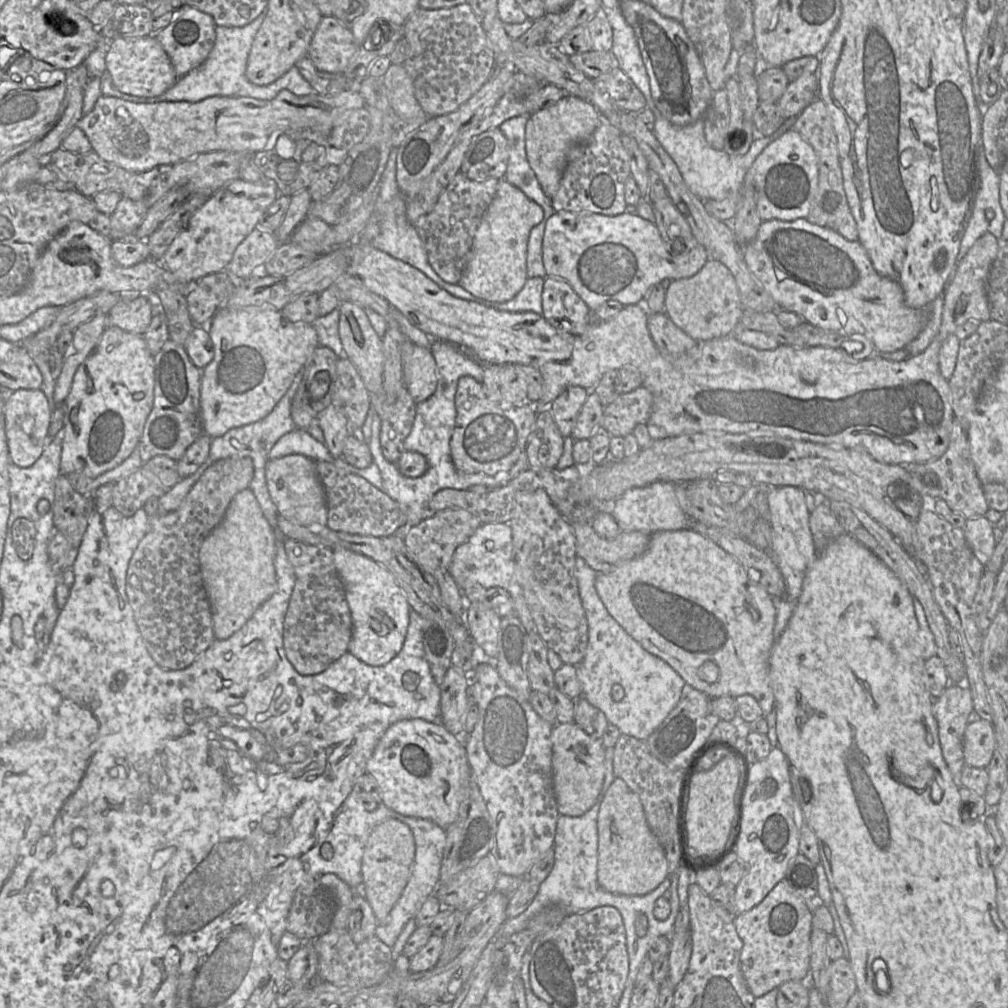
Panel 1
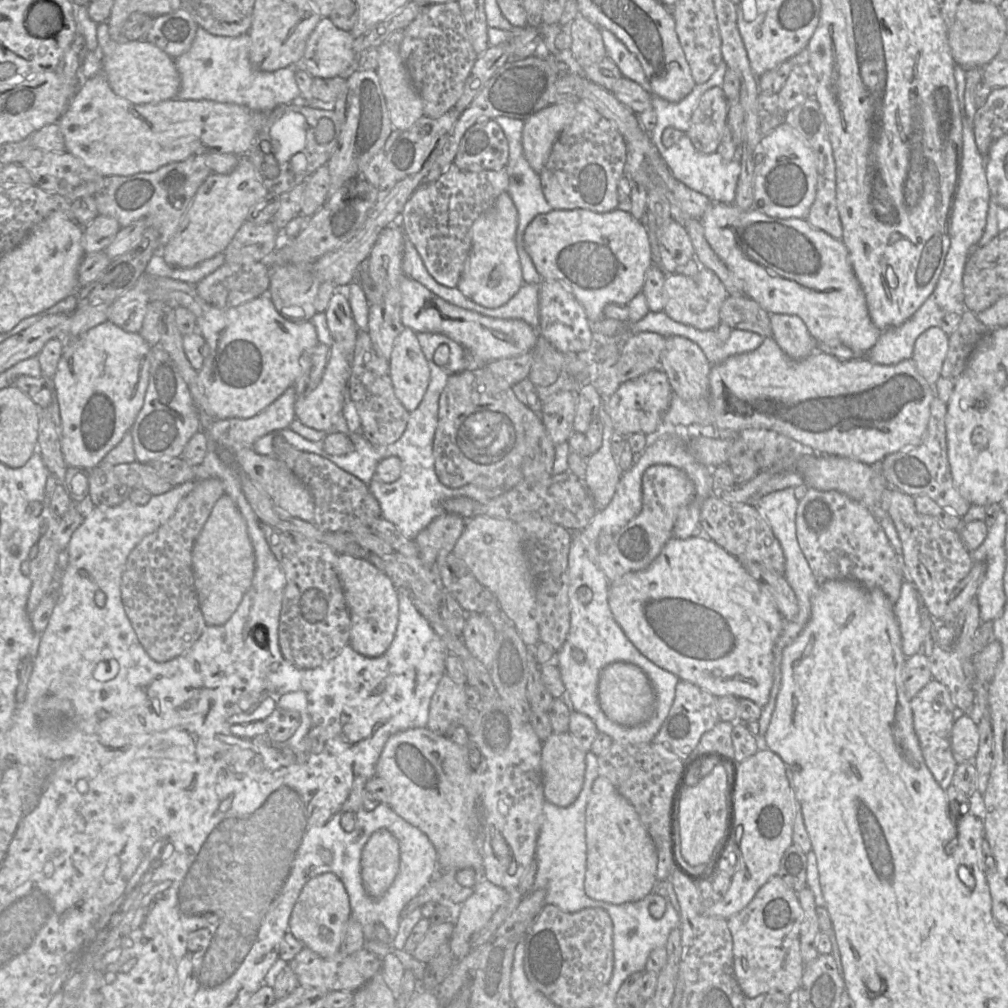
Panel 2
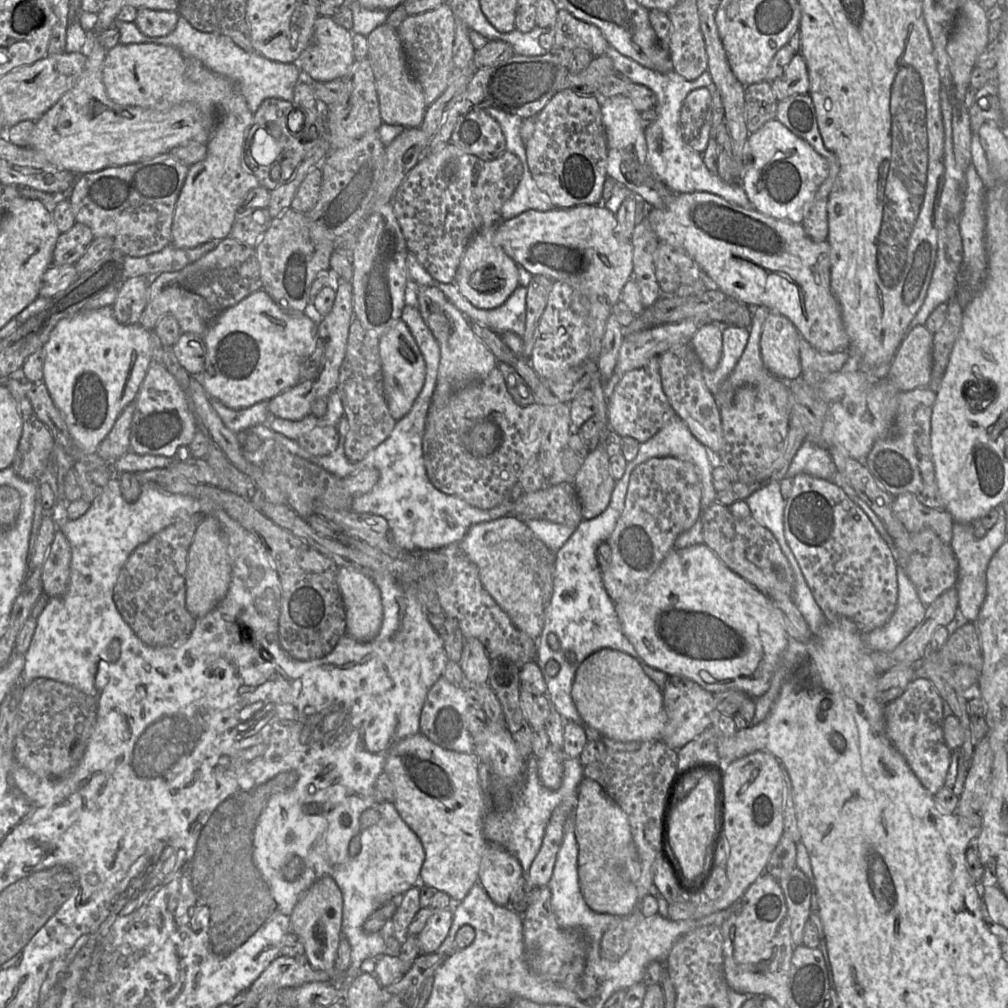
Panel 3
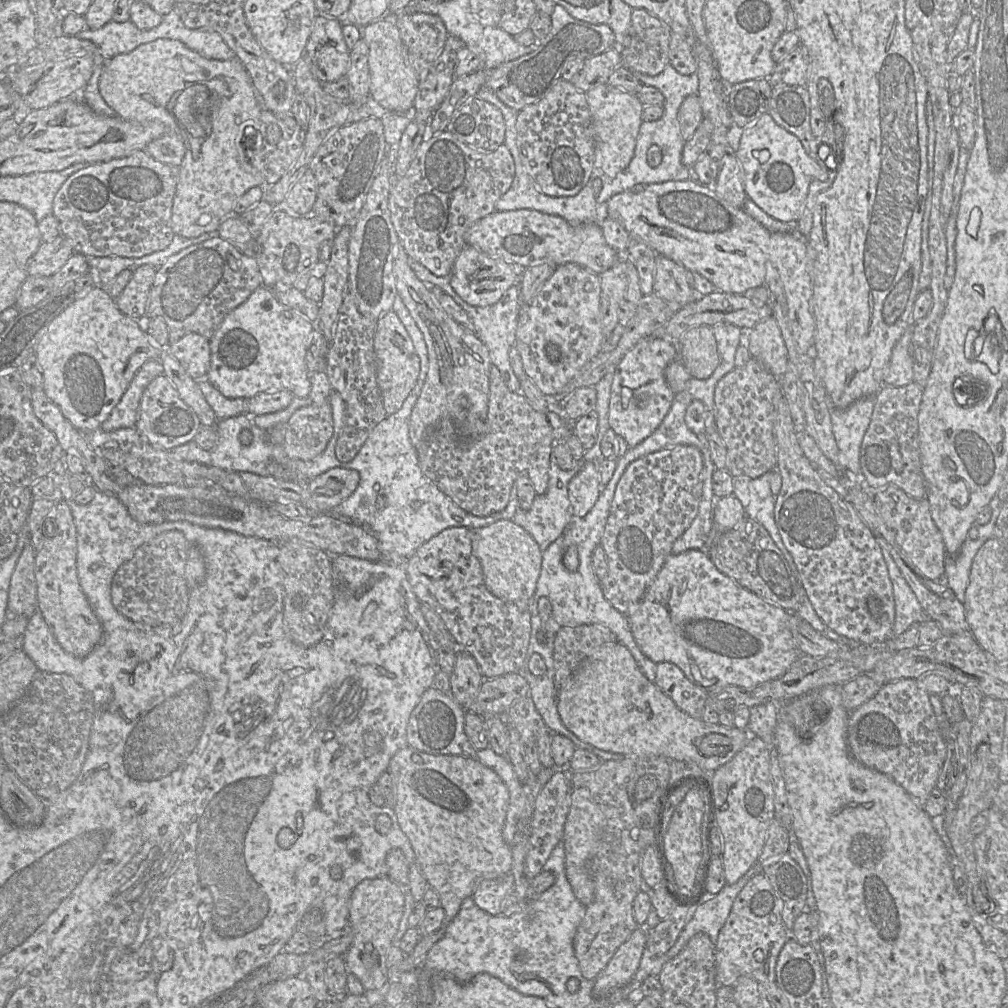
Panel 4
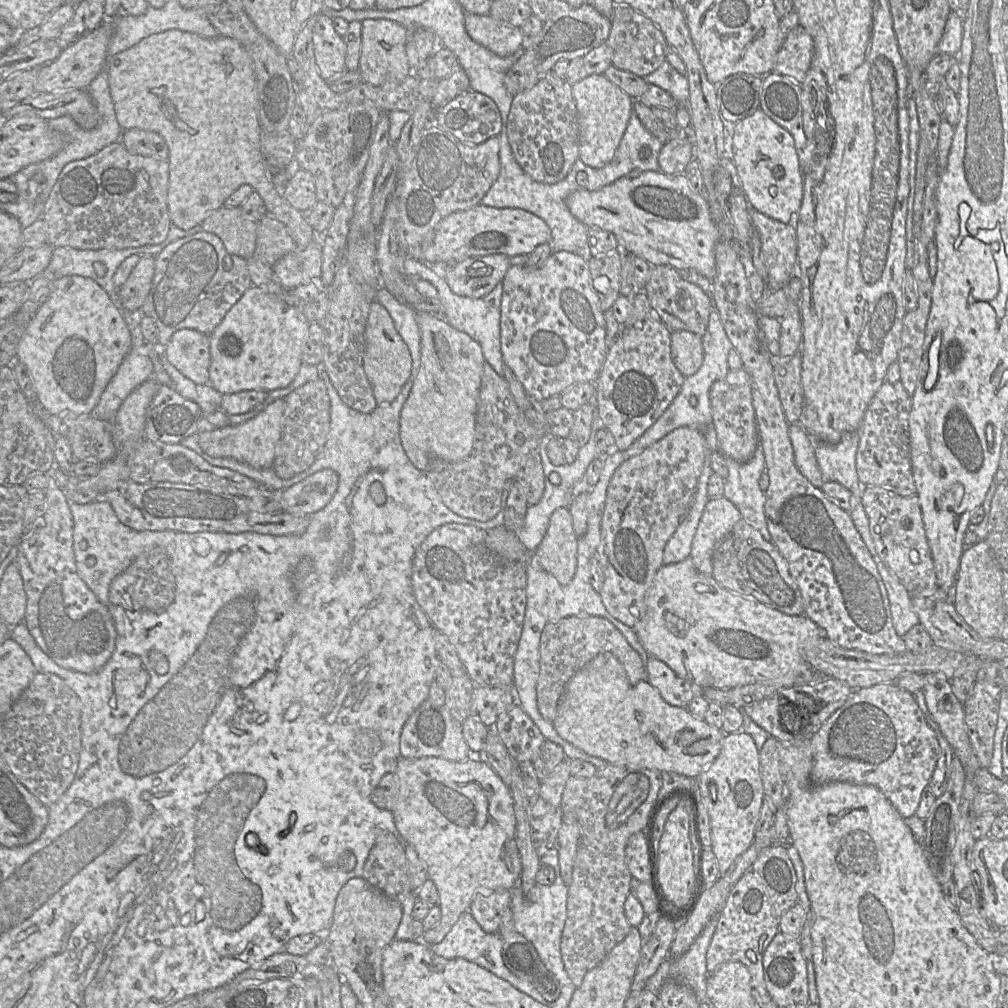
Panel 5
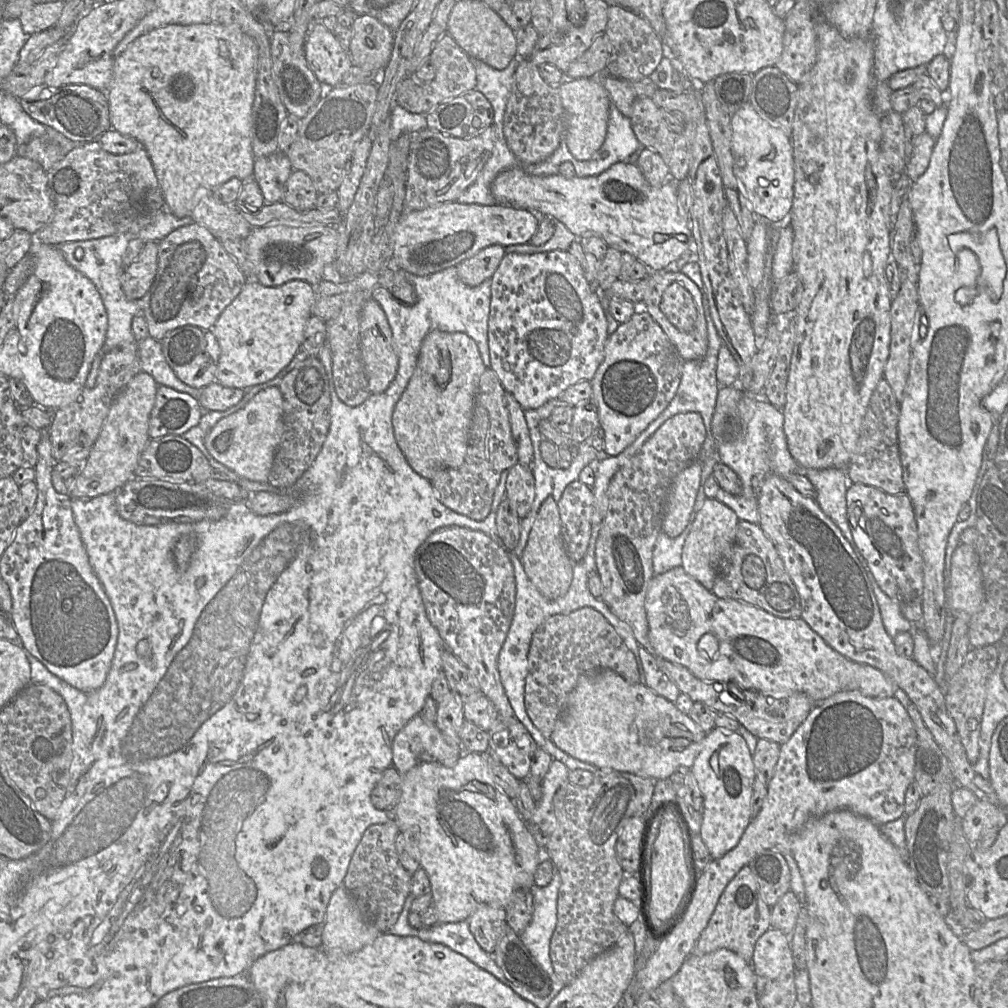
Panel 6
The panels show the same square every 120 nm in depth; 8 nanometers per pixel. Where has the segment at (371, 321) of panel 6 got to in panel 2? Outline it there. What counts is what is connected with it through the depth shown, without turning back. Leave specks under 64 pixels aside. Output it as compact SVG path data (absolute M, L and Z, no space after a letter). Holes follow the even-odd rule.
M404 326L394 341L388 363L394 393L411 412L421 402L430 379L428 362L414 330Z

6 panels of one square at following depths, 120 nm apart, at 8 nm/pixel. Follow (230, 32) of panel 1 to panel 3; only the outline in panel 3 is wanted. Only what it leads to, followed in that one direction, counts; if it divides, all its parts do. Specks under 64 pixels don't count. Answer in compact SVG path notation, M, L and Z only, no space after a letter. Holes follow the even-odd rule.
M181 15L175 29L163 37L145 36L134 22L116 20L112 27L119 31L119 44L149 43L172 46L185 56L201 62L210 71L230 79L237 85L253 114L266 99L293 102L294 87L301 72L296 64L275 62L255 51L246 52L228 36L198 31Z

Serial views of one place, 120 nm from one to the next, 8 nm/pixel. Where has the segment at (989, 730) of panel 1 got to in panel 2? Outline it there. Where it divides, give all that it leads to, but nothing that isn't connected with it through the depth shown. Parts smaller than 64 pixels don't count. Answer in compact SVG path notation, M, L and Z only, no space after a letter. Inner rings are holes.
M968 715L960 716L954 722L951 749L958 764L974 761L979 749L979 731Z

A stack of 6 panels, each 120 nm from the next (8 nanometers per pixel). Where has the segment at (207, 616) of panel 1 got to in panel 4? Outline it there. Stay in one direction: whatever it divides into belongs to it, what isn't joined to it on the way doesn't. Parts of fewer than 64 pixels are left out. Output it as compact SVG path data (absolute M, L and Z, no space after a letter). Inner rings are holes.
M170 530L140 546L113 577L111 600L116 610L135 622L151 626L179 625L188 608L190 590L185 568L190 545L182 532Z

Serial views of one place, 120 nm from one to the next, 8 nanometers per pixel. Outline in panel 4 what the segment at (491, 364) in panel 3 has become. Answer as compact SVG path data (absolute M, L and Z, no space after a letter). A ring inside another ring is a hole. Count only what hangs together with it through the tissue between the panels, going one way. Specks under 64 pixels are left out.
M400 240L397 243L393 271L397 295L422 332L428 353L427 376L410 416L410 441L417 451L429 435L431 426L440 417L451 417L461 436L477 440L486 431L491 365L488 349L477 334L448 315L428 285L418 279L408 265L408 256Z

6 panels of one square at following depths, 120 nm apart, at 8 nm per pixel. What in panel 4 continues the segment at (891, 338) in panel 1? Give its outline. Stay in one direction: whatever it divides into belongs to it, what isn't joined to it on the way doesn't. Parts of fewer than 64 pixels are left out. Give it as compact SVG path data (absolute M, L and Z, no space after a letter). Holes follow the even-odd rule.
M688 179L684 181L667 181L662 183L649 184L644 187L640 192L634 192L632 190L627 190L618 194L613 195L607 202L607 216L608 218L617 220L620 222L624 228L628 231L631 238L638 238L652 248L657 255L665 256L674 262L682 265L686 270L693 273L698 273L707 280L709 280L715 287L717 291L721 291L727 294L747 294L747 292L753 288L764 285L765 275L766 275L766 265L773 265L781 278L783 283L783 288L786 296L786 301L788 305L788 316L791 325L791 333L793 340L796 345L798 353L814 356L814 336L815 336L815 320L810 312L810 298L812 295L812 280L810 273L808 271L808 256L807 256L807 245L805 238L800 234L792 233L772 233L749 216L743 208L737 208L730 205L728 202L720 198L712 187L707 187L699 184L695 179Z

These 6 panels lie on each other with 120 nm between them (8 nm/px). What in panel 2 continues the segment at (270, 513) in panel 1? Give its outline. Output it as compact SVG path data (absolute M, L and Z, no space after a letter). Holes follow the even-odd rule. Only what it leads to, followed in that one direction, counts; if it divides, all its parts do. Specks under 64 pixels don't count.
M290 386L274 402L251 418L213 419L212 421L223 422L227 433L224 434L223 443L252 448L260 437L289 427L295 420L296 399L296 388Z

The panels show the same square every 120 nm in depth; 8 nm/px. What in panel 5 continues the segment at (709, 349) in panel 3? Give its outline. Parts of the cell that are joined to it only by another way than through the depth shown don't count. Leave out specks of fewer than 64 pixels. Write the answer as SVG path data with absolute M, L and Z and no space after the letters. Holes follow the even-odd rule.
M677 330L671 335L671 355L675 366L685 377L695 374L704 358L702 336Z

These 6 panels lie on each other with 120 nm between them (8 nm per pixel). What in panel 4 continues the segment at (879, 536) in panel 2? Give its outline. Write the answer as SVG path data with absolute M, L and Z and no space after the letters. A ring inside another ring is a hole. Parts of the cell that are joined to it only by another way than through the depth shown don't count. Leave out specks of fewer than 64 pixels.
M784 394L775 409L773 431L777 449L774 470L782 478L780 492L775 497L775 523L783 544L797 567L809 601L827 628L836 634L859 645L886 642L893 637L895 605L893 587L881 547L855 508L824 482L817 469L804 456L798 444L798 435L793 429Z

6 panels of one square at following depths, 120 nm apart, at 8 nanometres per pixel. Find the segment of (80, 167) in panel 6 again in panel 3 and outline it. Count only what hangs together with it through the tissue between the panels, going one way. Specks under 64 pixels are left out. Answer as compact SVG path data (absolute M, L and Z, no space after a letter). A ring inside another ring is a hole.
M170 153L142 162L78 175L68 200L76 223L88 226L94 237L112 237L115 249L126 256L142 257L162 250L172 241L177 200L189 166Z

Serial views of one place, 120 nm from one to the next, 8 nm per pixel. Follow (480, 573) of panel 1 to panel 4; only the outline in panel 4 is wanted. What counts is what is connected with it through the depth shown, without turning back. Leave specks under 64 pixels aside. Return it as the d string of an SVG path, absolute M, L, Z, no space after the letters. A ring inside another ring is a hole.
M499 520L471 530L473 553L481 563L487 589L503 601L528 604L535 593L542 564L542 551L536 541L512 520Z

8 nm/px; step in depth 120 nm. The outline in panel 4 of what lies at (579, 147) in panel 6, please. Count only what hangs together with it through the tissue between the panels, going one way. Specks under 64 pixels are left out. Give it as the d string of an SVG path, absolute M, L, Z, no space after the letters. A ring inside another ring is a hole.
M609 84L596 86L585 96L592 118L594 166L613 178L628 166L634 155L644 106L635 94Z

